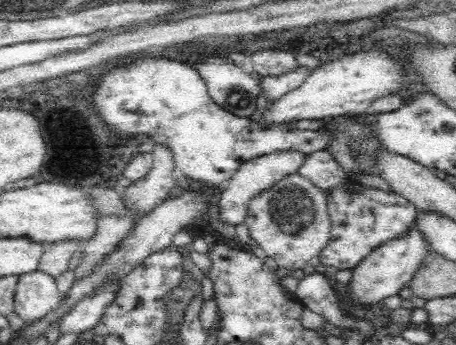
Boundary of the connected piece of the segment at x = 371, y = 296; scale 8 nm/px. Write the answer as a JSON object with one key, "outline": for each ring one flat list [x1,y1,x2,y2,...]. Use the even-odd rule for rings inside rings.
{"outline":[[415,223,406,233,400,233,400,237,388,239,382,245,374,247,368,255,356,267,352,273,352,280,348,284,350,291,348,297,352,299,354,305,374,305,384,298,398,295,399,290,408,286,414,278,416,271,422,265,423,259,432,250,427,239,418,230]]}

